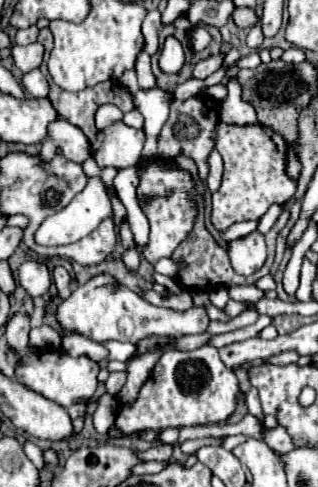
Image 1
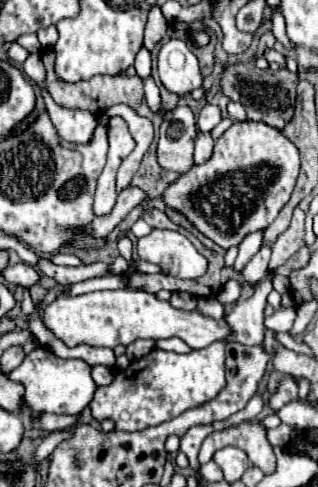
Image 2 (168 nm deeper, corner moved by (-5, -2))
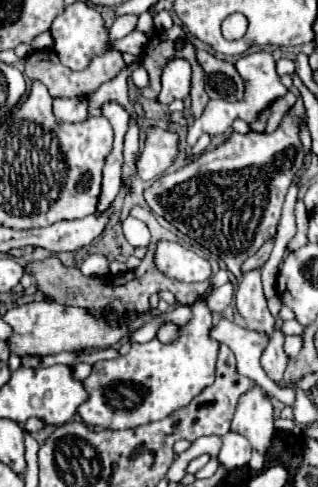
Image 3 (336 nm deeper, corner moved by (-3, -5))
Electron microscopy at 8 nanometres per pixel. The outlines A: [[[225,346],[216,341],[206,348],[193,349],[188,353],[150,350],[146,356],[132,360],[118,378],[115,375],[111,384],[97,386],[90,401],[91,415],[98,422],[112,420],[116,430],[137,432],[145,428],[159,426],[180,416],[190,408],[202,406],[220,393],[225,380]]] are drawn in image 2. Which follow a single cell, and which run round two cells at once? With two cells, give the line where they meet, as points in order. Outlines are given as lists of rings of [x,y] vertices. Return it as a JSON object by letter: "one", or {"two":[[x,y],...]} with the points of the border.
{"A":"one"}

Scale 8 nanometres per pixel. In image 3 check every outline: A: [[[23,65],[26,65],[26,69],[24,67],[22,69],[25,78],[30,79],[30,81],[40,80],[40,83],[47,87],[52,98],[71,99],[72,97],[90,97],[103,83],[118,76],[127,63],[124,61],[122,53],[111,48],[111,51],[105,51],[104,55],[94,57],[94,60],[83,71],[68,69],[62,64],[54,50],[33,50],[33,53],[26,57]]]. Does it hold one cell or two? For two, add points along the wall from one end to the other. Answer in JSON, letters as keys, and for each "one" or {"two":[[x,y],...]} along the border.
{"A":"one"}

